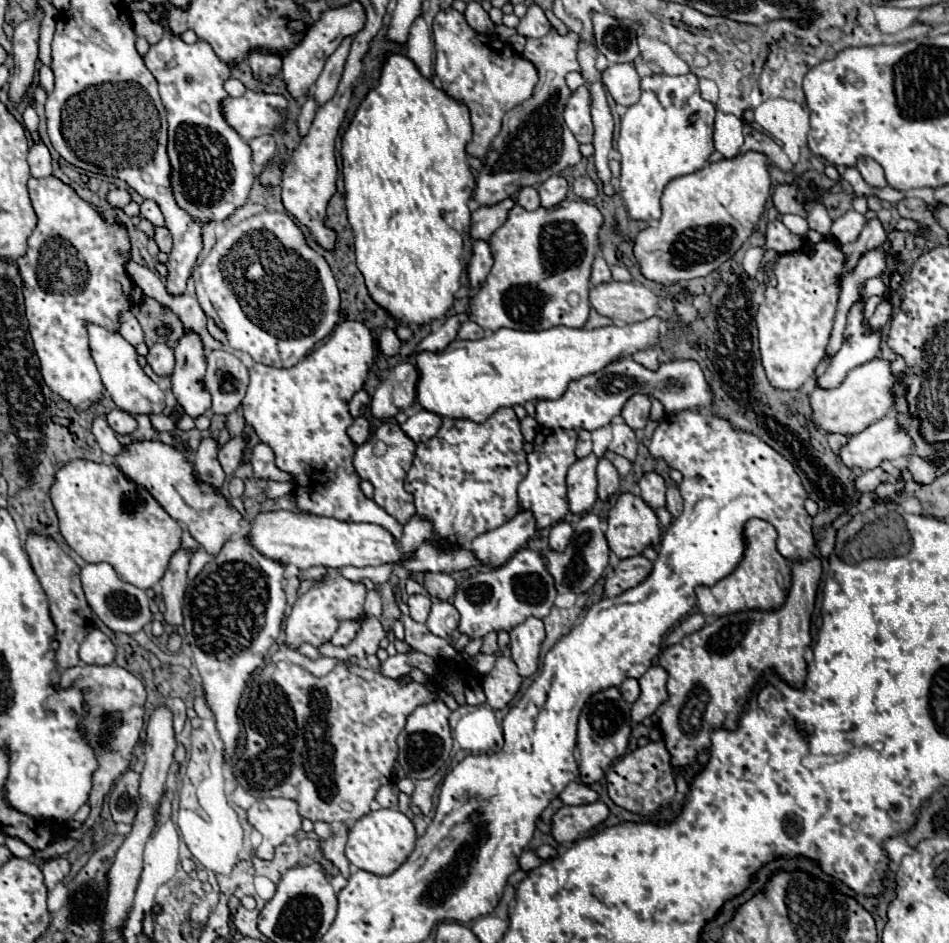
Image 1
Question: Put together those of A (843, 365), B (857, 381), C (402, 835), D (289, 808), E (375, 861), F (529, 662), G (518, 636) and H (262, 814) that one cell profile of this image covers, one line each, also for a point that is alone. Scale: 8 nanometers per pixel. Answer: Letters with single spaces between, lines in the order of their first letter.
A
B
C E
D H
F G

